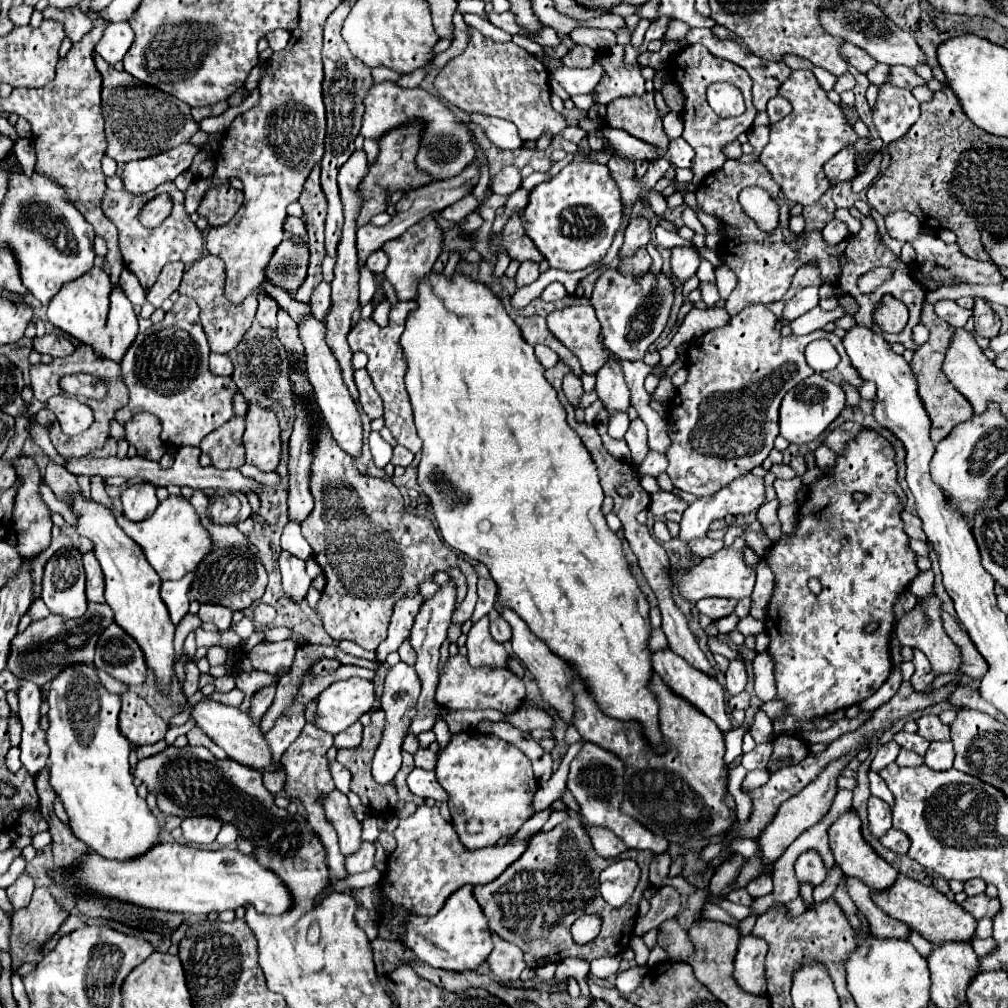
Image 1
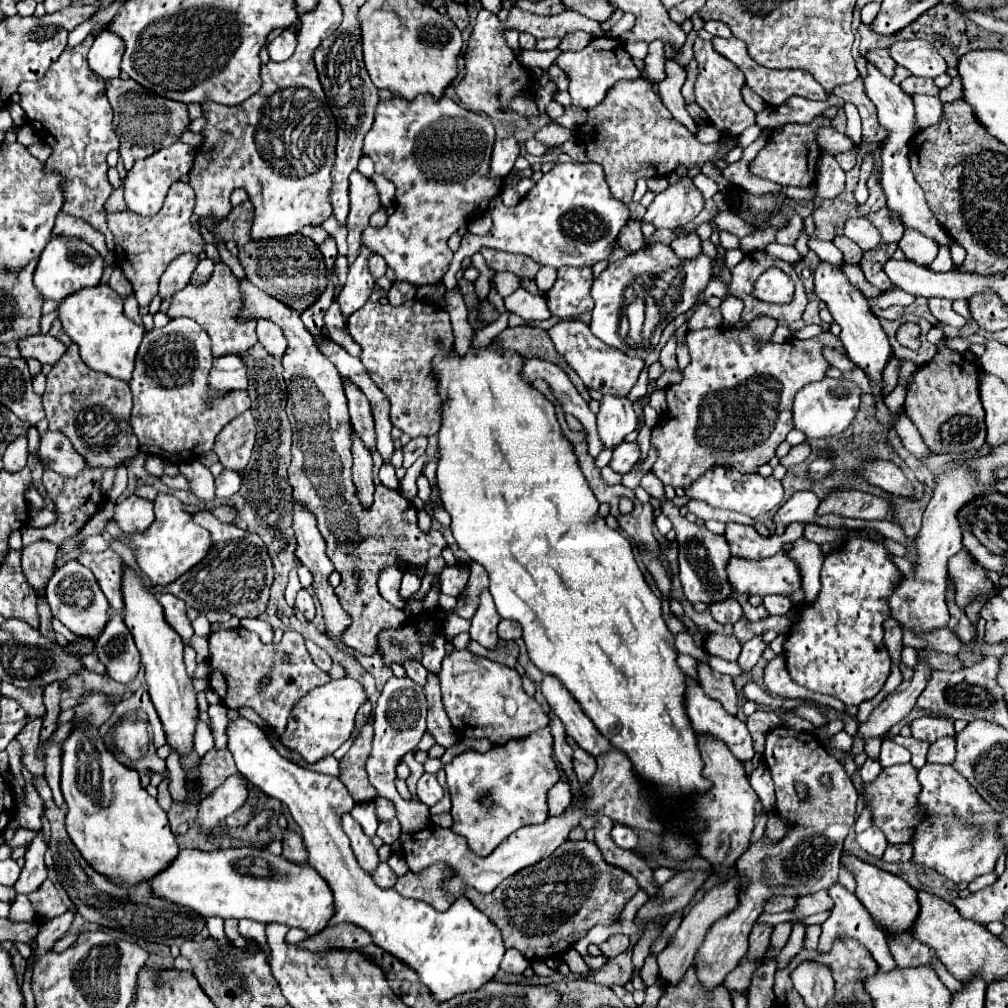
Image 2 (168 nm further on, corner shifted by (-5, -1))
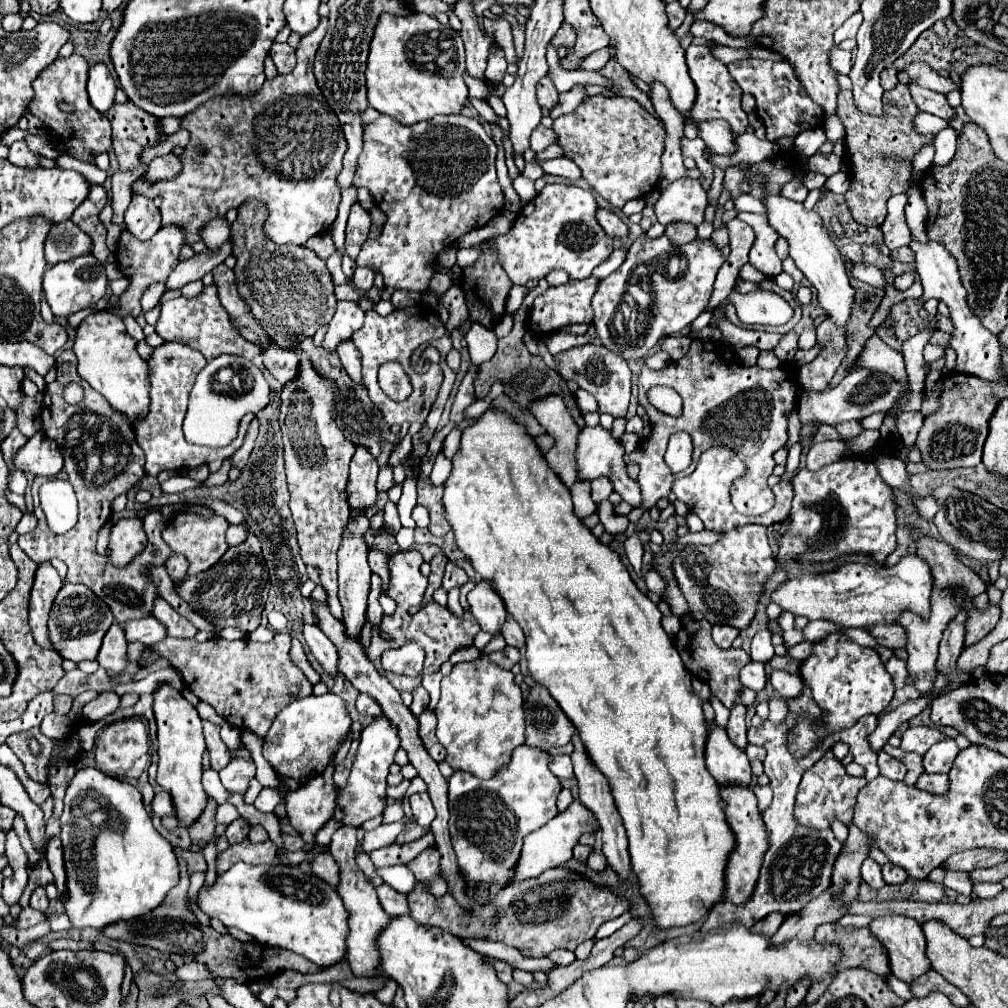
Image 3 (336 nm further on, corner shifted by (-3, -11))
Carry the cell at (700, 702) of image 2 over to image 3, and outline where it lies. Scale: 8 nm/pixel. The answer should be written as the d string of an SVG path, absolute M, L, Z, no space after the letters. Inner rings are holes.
M716 721L706 723L706 727L706 769L722 785L748 785L752 779L752 769L746 753L730 741L726 729L720 727Z

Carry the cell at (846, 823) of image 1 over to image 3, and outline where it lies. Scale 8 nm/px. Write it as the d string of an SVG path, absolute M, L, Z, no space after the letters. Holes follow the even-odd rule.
M904 915L876 917L876 919L870 921L868 929L884 945L884 949L888 953L888 961L890 961L890 971L898 979L904 979L906 983L912 983L912 979L916 979L918 975L922 975L924 971L930 969L930 961L924 955L924 951L926 951L926 939L924 939L920 923L916 923L914 919L904 917Z

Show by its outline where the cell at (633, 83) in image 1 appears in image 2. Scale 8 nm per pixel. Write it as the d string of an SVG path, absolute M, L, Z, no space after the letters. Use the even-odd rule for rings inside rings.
M598 37L598 39L592 39L590 45L582 51L576 51L576 53L562 53L556 63L560 67L564 67L564 71L568 73L570 77L570 87L568 87L568 93L572 97L572 105L574 107L582 107L582 109L588 109L588 107L594 107L598 105L608 89L616 83L616 81L634 81L634 79L640 79L640 69L636 69L636 65L632 63L632 57L626 53L624 45L620 39L612 39L612 37Z

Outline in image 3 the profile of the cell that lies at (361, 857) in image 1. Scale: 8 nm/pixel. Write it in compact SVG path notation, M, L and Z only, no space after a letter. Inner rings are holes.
M380 885L378 887L378 899L380 905L384 907L384 911L392 917L392 915L406 915L408 907L406 907L406 895L394 891L390 885Z

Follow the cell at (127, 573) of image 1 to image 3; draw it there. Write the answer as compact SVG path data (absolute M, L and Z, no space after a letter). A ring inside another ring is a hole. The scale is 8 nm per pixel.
M168 683L158 685L154 691L154 715L158 723L158 785L162 785L174 799L178 823L188 827L198 819L206 805L206 793L202 789L202 753L206 749L202 735L202 719L196 707Z

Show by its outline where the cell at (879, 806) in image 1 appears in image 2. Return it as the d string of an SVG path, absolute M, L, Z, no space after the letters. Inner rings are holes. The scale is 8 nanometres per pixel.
M878 827L866 829L864 833L860 833L860 835L856 837L856 841L858 841L858 845L860 845L868 855L872 855L872 857L882 857L884 849L888 847L888 841L886 841L884 833L882 833Z

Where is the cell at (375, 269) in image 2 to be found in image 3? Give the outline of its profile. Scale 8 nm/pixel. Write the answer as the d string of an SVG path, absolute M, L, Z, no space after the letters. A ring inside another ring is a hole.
M358 267L354 271L354 283L362 289L362 291L368 291L372 285L374 285L374 271L372 269L366 269L366 267Z

